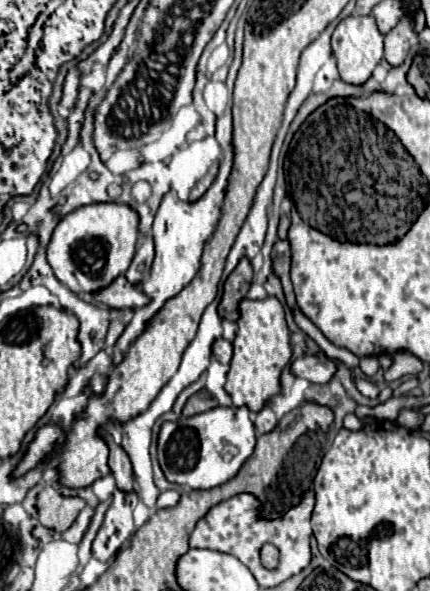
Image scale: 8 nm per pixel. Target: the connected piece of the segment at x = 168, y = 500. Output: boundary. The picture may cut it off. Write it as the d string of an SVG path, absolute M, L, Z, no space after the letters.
M165 490L157 498L157 508L169 508L169 506L175 506L177 502L179 502L179 494L175 490Z

